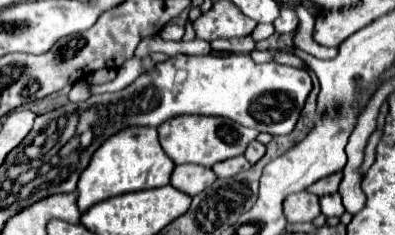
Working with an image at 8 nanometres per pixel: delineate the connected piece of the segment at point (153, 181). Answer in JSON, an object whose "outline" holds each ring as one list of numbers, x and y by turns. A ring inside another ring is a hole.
{"outline":[[126,128,126,132,118,132,94,152,86,172,82,172,78,180,78,206,80,212,86,212,90,206,138,190,150,190,170,184,170,176,174,172,174,162,166,156,158,142,156,128]]}

